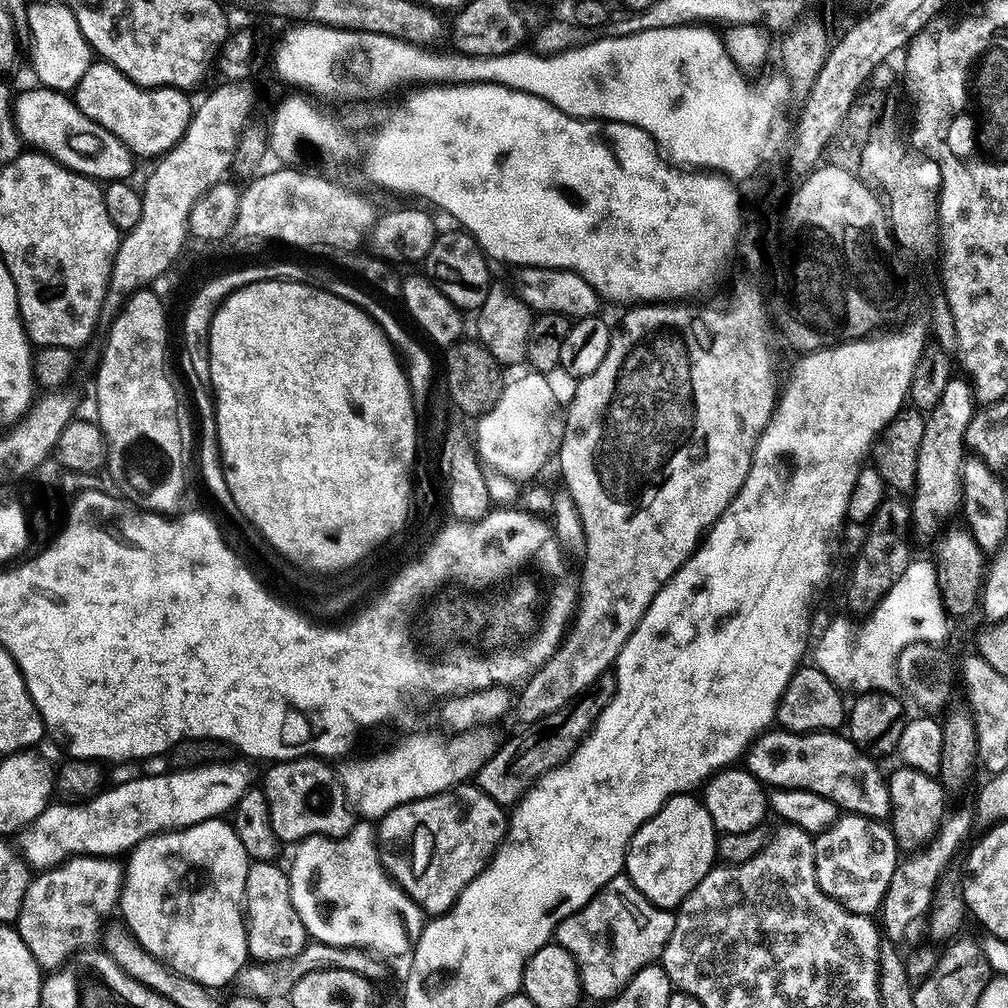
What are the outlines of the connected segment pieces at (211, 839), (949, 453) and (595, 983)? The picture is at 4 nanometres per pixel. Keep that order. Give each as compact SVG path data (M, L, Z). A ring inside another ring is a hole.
M217 818L178 832L160 832L138 842L126 859L118 912L124 915L122 923L130 935L168 969L209 990L231 985L250 960L242 911L250 857L231 823Z
M953 375L938 404L927 413L922 430L922 446L918 450L918 482L910 500L912 518L917 529L932 528L936 512L952 512L961 505L960 467L966 455L966 426L978 407L976 393L963 375Z
M621 874L606 882L582 910L562 921L556 928L554 940L575 958L583 995L607 1002L617 996L643 967L657 963L663 957L675 921L676 917L669 909L655 908L633 886L630 878Z

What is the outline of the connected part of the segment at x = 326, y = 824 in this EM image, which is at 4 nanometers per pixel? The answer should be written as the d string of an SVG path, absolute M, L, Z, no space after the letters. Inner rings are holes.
M301 758L281 760L269 767L272 769L265 774L262 787L268 799L270 822L277 840L299 842L308 835L337 838L347 835L353 828L354 809L340 785L337 769L328 764L331 763L320 758Z

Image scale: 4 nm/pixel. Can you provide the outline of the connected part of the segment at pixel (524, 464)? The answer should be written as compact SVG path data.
M524 370L517 380L509 379L504 389L498 394L498 402L490 406L488 412L482 413L475 421L474 439L476 442L476 455L495 475L505 476L515 482L532 482L548 464L548 459L553 459L554 449L558 444L557 433L552 433L552 403L556 400L556 392L547 375L543 372Z

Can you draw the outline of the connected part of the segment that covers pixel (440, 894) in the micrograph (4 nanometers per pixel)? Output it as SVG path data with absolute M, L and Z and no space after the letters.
M457 786L447 792L439 792L437 796L427 796L421 800L412 800L408 804L399 804L381 816L376 829L376 842L379 845L381 861L388 875L400 885L429 917L449 912L452 904L478 878L478 874L495 854L504 840L510 823L505 809L494 798L490 798L478 786Z

